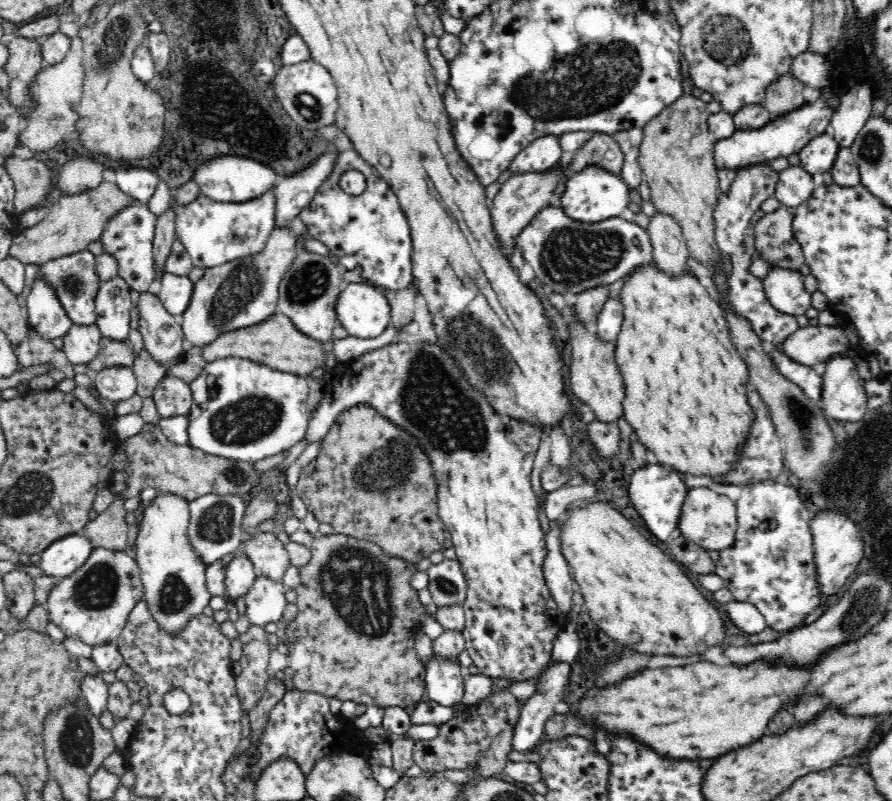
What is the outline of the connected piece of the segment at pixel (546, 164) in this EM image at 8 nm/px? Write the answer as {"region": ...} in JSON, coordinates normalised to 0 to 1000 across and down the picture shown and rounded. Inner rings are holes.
{"region":[[[608,170],[594,179],[578,192],[568,207],[572,220],[578,217],[614,217],[619,210],[626,210],[631,201],[631,187],[627,174],[620,170]]]}

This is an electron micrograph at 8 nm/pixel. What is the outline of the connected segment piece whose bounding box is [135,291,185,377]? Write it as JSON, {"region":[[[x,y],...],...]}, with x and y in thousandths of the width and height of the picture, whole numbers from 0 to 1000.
{"region":[[[170,365],[152,367],[156,378],[156,413],[161,423],[166,443],[186,461],[192,471],[192,459],[206,442],[204,427],[207,418],[200,400],[186,390],[177,368]]]}

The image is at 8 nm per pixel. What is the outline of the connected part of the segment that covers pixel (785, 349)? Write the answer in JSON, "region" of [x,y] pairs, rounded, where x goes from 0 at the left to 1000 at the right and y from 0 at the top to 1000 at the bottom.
{"region":[[[942,406],[896,408],[870,434],[881,448],[910,458],[951,437],[951,424],[945,413]]]}

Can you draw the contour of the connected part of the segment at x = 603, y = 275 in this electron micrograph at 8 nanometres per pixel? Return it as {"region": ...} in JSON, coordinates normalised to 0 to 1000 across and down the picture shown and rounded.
{"region":[[[626,258],[608,261],[581,292],[580,310],[599,337],[609,363],[621,367],[650,367],[691,352],[716,330],[732,325],[728,292],[705,268],[682,272],[657,281],[639,275]]]}

